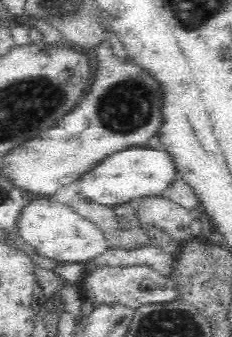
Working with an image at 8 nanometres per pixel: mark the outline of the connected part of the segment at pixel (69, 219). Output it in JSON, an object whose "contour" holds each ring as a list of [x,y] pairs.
{"contour":[[[49,196],[38,198],[45,198],[45,200],[30,198],[17,220],[19,236],[33,246],[38,254],[59,262],[87,263],[110,248],[109,241],[101,229],[77,213],[71,204],[53,199],[47,200]]]}

